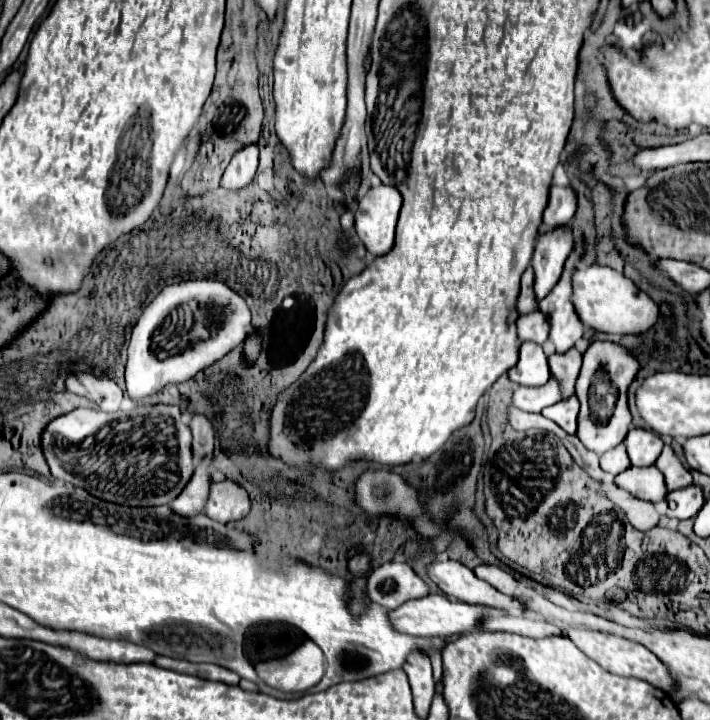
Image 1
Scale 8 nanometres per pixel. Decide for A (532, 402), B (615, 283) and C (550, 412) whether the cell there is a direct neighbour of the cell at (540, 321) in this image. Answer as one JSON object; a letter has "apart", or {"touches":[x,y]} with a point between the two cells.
{"A":"apart","B":"apart","C":"apart"}

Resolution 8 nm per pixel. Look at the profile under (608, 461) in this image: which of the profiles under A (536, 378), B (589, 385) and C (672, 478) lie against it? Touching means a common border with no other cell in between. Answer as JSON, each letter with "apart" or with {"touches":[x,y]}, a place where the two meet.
{"A":"apart","B":{"touches":[611,447]},"C":"apart"}

